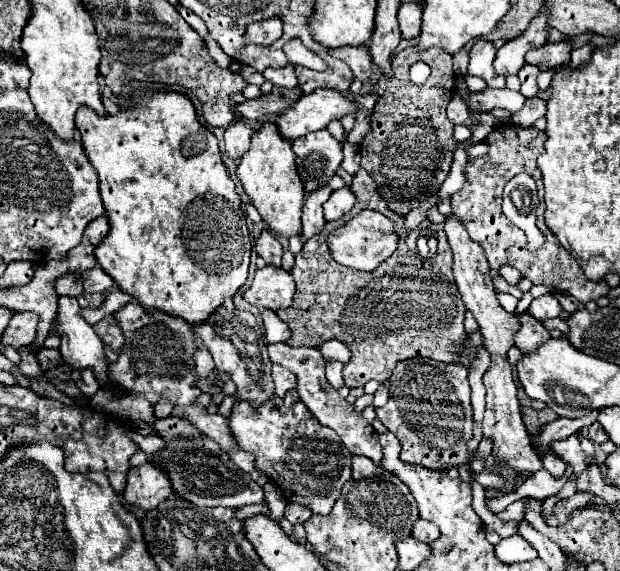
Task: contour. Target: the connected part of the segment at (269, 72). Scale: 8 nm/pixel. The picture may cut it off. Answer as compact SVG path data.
M287 64L283 68L267 68L263 72L263 76L265 76L265 80L269 80L281 88L295 88L297 86L297 76L295 76L295 70L291 64Z

